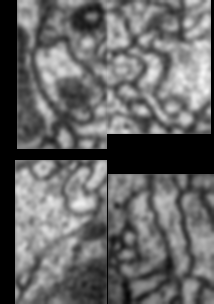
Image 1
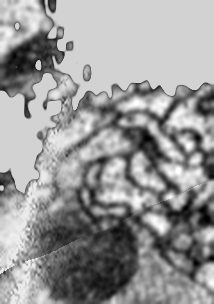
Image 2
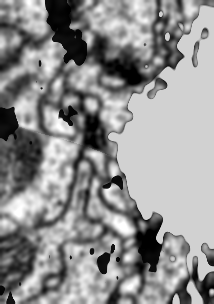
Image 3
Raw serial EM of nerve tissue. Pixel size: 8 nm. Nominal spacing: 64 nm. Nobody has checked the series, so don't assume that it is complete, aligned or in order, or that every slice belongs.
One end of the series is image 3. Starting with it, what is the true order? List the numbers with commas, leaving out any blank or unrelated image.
3, 1, 2

